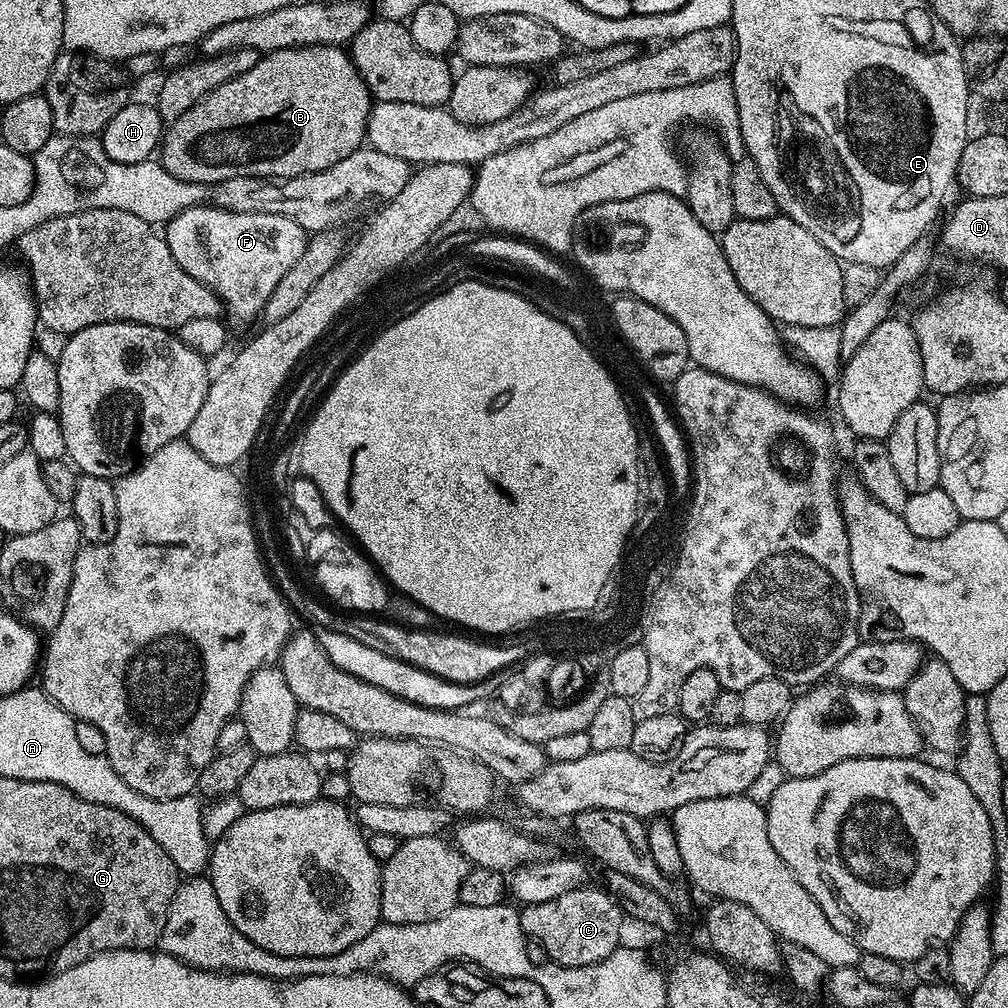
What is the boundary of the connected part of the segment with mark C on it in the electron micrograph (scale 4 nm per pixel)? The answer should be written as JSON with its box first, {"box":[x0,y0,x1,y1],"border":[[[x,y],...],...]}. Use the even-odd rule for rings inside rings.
{"box":[519,886,622,968],"border":[[[585,886],[570,890],[570,894],[562,894],[562,898],[550,898],[550,902],[525,904],[519,909],[520,929],[528,940],[538,942],[546,950],[548,960],[553,964],[561,964],[567,968],[574,966],[590,966],[594,962],[602,962],[614,949],[621,947],[620,916],[622,909],[603,887]]]}

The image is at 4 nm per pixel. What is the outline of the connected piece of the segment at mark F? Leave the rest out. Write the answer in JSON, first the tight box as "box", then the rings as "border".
{"box":[162,202,309,325],"border":[[[208,202],[199,208],[182,210],[182,214],[168,221],[162,235],[170,246],[174,262],[178,262],[178,266],[182,266],[190,278],[198,278],[214,293],[233,325],[248,324],[263,313],[270,294],[274,294],[274,286],[278,286],[286,270],[290,270],[290,266],[302,258],[302,250],[307,246],[309,237],[298,222],[290,222],[290,218],[282,218],[282,214],[234,214]]]}

